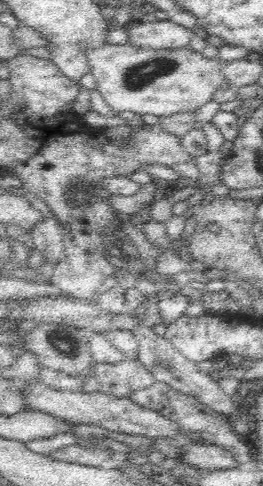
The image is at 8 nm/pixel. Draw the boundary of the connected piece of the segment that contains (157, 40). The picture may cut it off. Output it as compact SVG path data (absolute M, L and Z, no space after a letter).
M141 19L129 27L130 43L153 49L177 49L189 45L193 29L187 29L170 20Z

